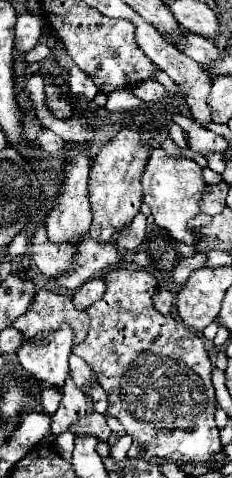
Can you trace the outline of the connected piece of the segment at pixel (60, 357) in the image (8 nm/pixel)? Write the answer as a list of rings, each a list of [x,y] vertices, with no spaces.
[[[61,326],[61,330],[53,334],[29,338],[17,350],[17,358],[21,366],[39,382],[63,388],[69,376],[69,354],[73,346],[73,336],[75,334],[73,330],[69,330],[69,326]]]

